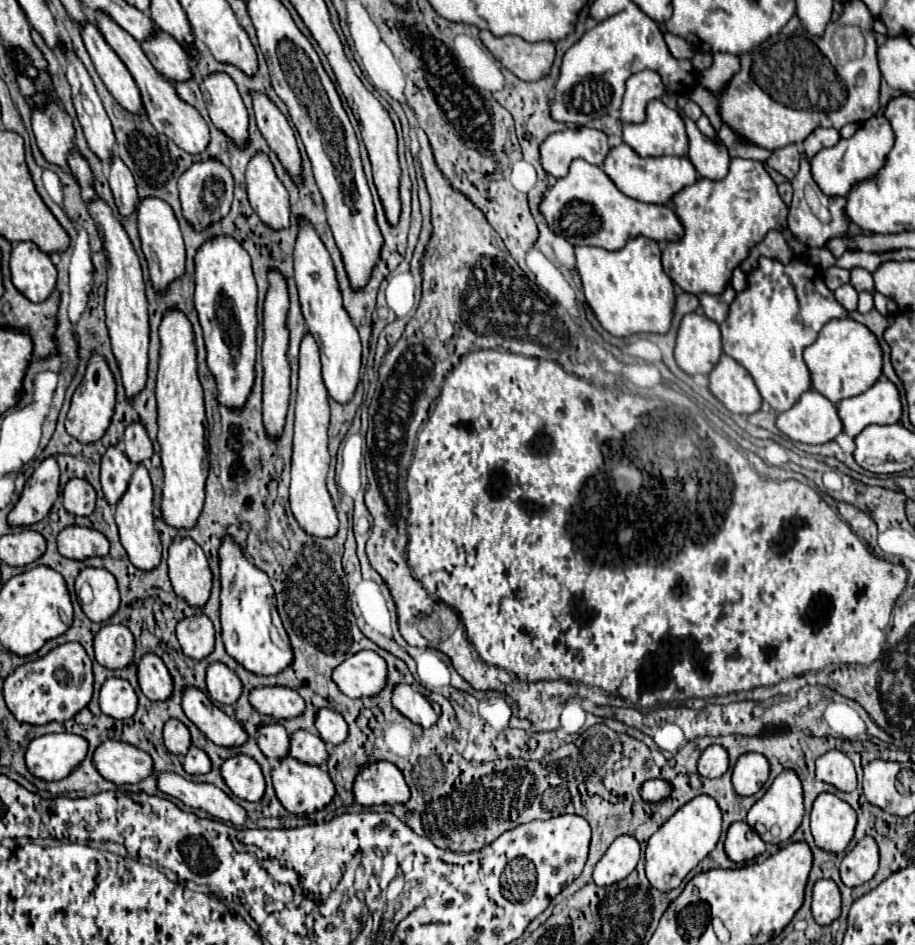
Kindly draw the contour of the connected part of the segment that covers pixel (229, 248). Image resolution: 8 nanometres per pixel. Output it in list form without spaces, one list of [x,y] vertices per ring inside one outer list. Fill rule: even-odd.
[[[229,235],[207,239],[195,253],[195,309],[205,335],[207,363],[219,387],[219,403],[239,409],[255,379],[257,285],[247,251]]]

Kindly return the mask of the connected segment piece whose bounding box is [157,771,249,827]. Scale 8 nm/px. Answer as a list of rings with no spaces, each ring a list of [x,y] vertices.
[[[159,773],[159,789],[171,797],[181,799],[187,807],[203,809],[215,819],[229,821],[235,827],[245,825],[249,821],[247,811],[235,803],[227,793],[211,783],[193,783],[177,773]]]

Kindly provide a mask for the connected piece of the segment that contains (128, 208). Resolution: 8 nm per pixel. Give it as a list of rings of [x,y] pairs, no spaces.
[[[113,155],[109,161],[109,185],[115,195],[115,203],[117,203],[119,213],[121,215],[133,213],[135,205],[139,203],[135,179],[133,179],[129,167],[117,155]]]

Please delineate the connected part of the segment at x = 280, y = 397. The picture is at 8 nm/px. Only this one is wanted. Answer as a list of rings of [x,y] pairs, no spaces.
[[[267,271],[269,289],[263,303],[263,425],[269,439],[277,439],[285,427],[287,407],[289,407],[289,331],[287,331],[287,311],[289,311],[289,295],[287,295],[287,281],[279,271]]]

